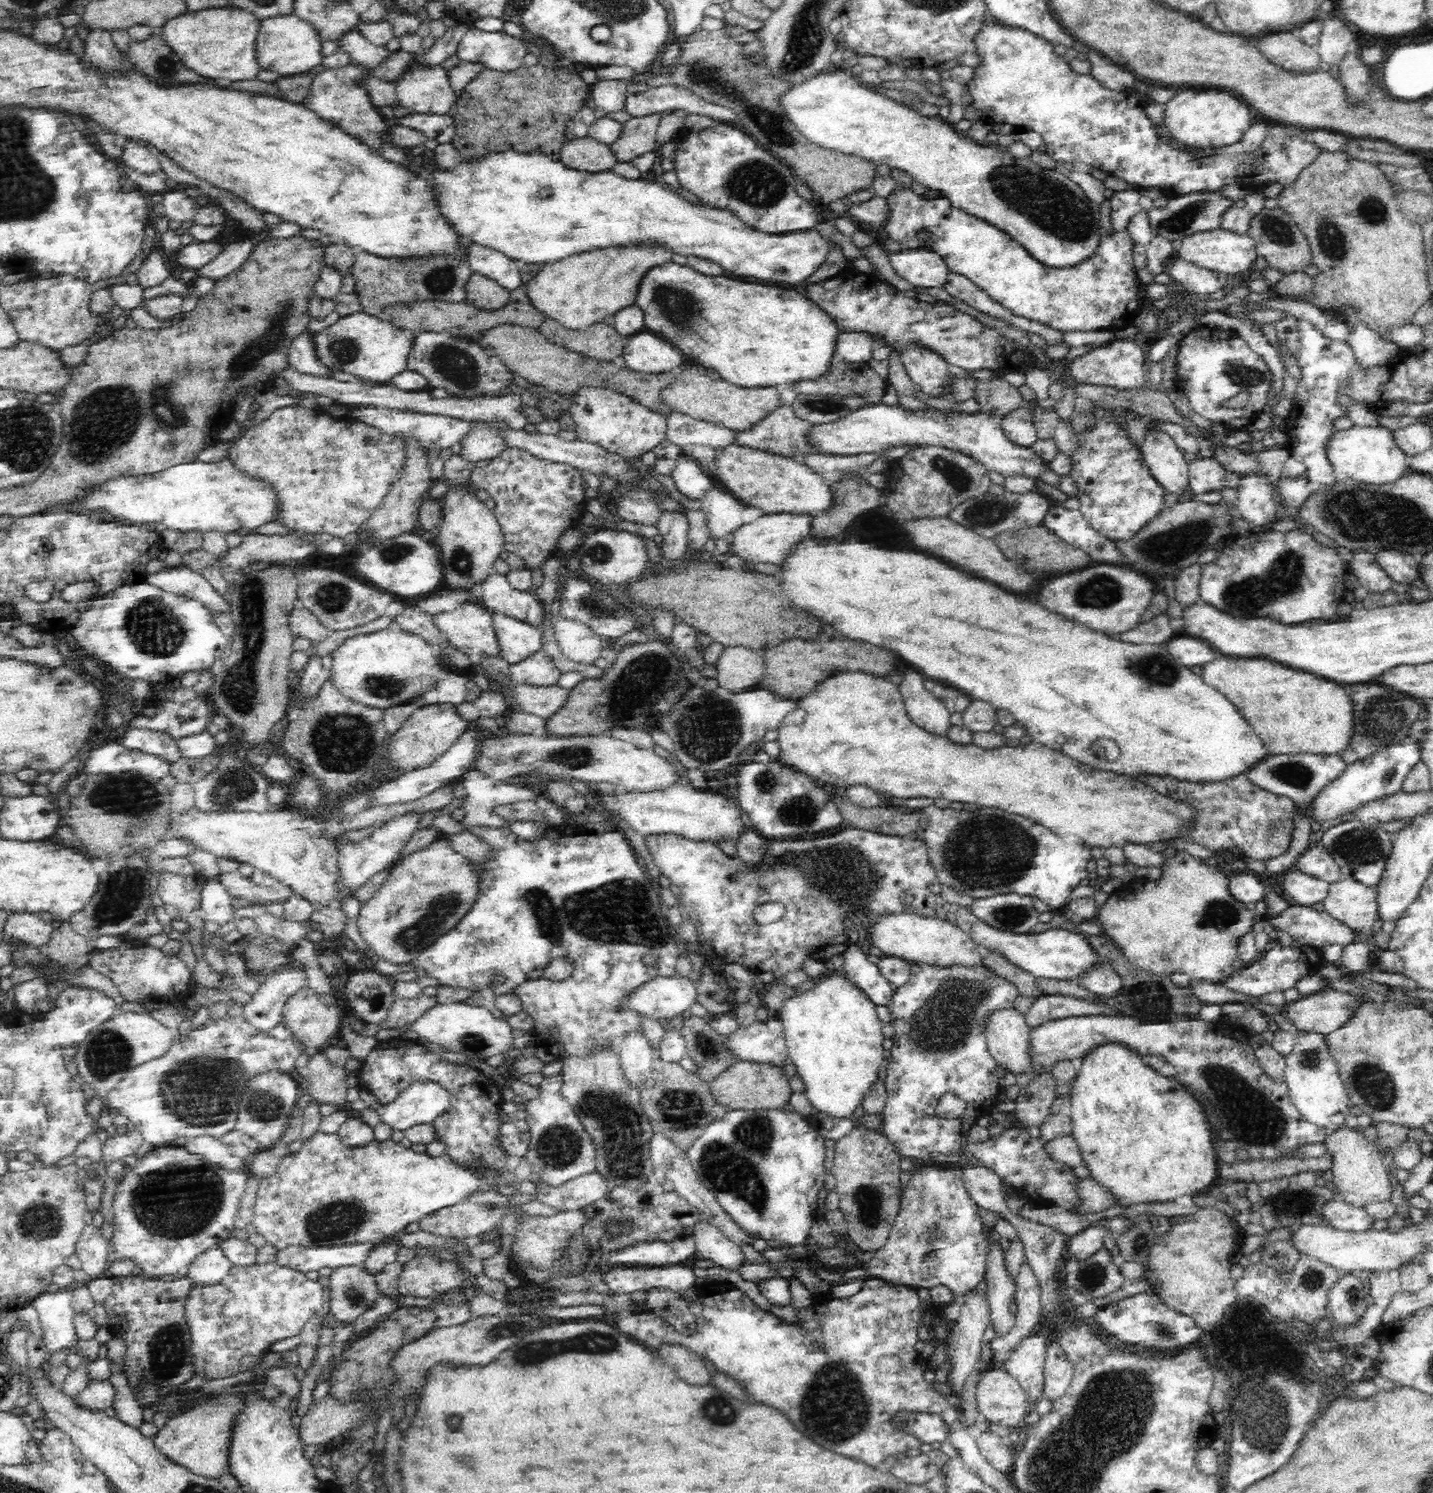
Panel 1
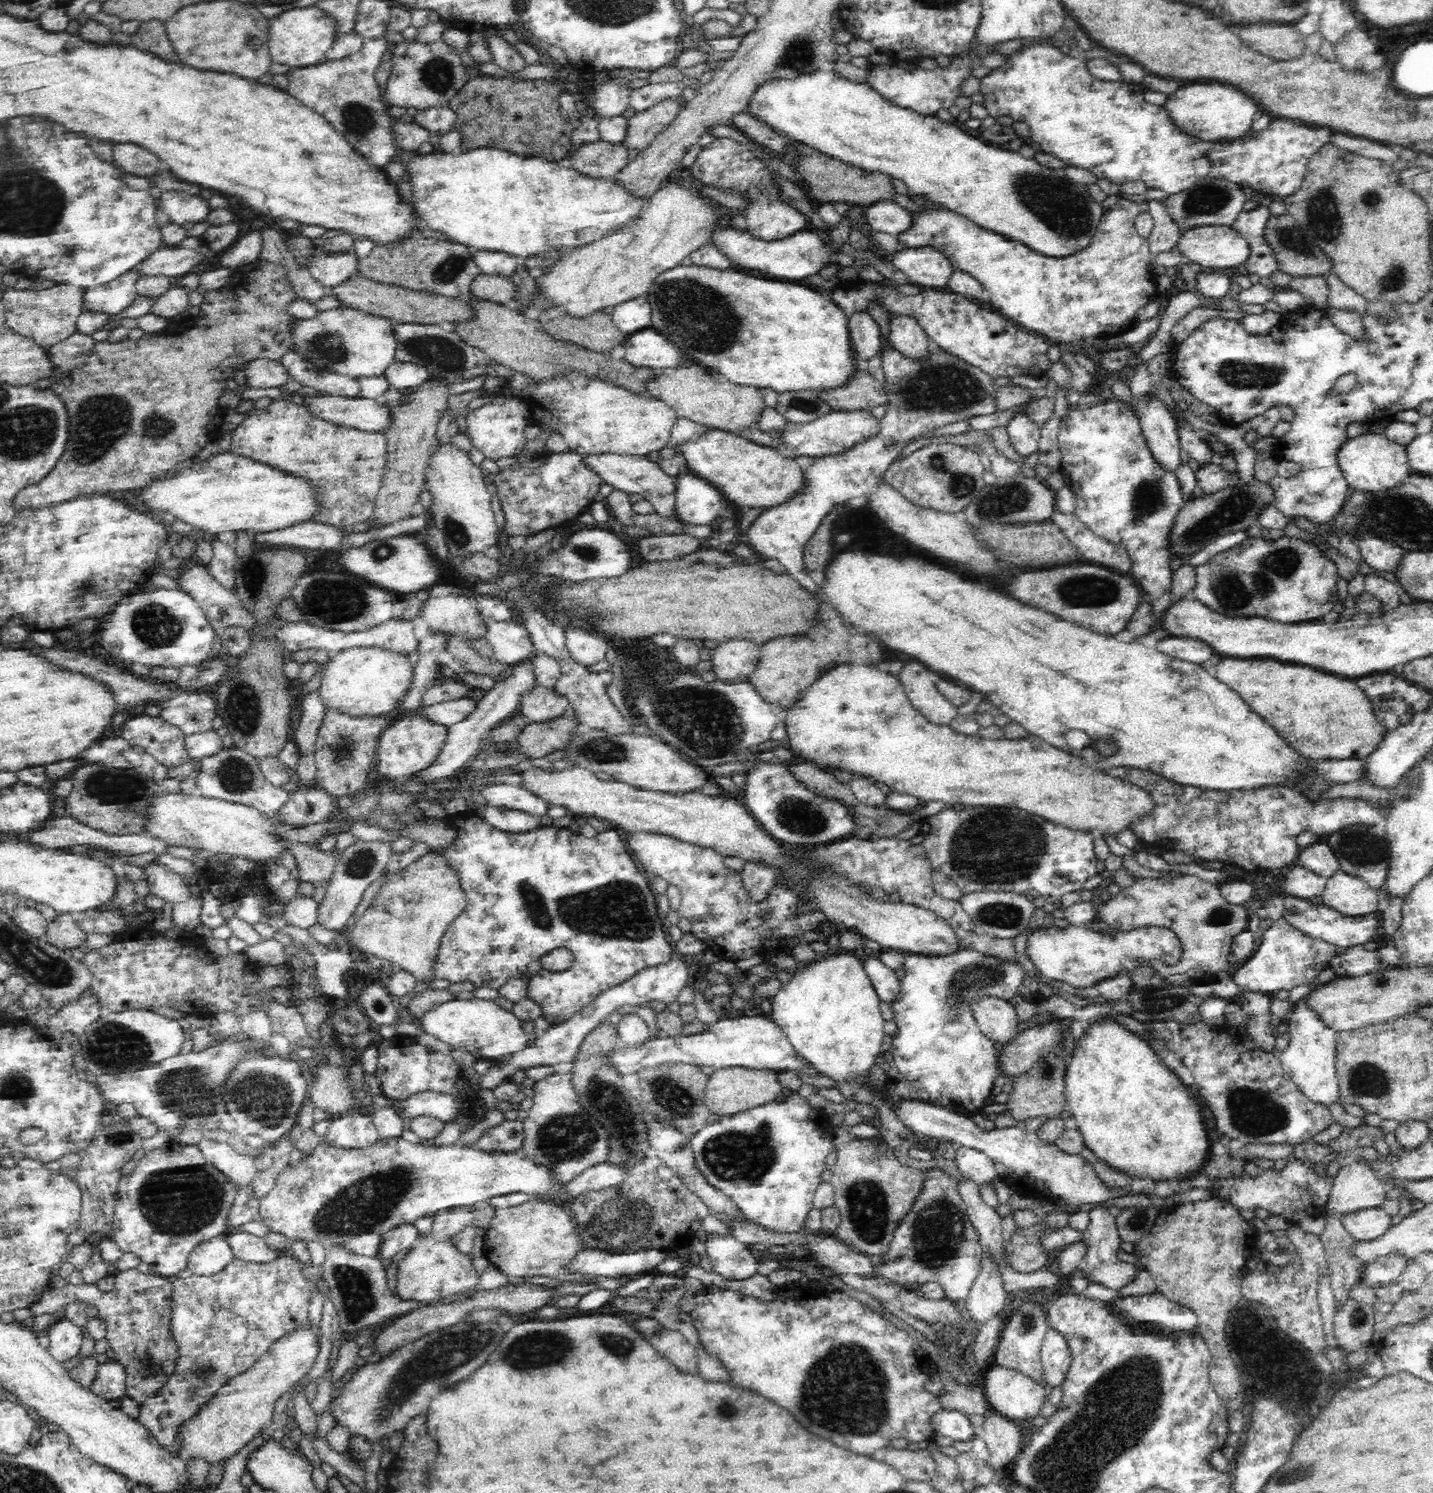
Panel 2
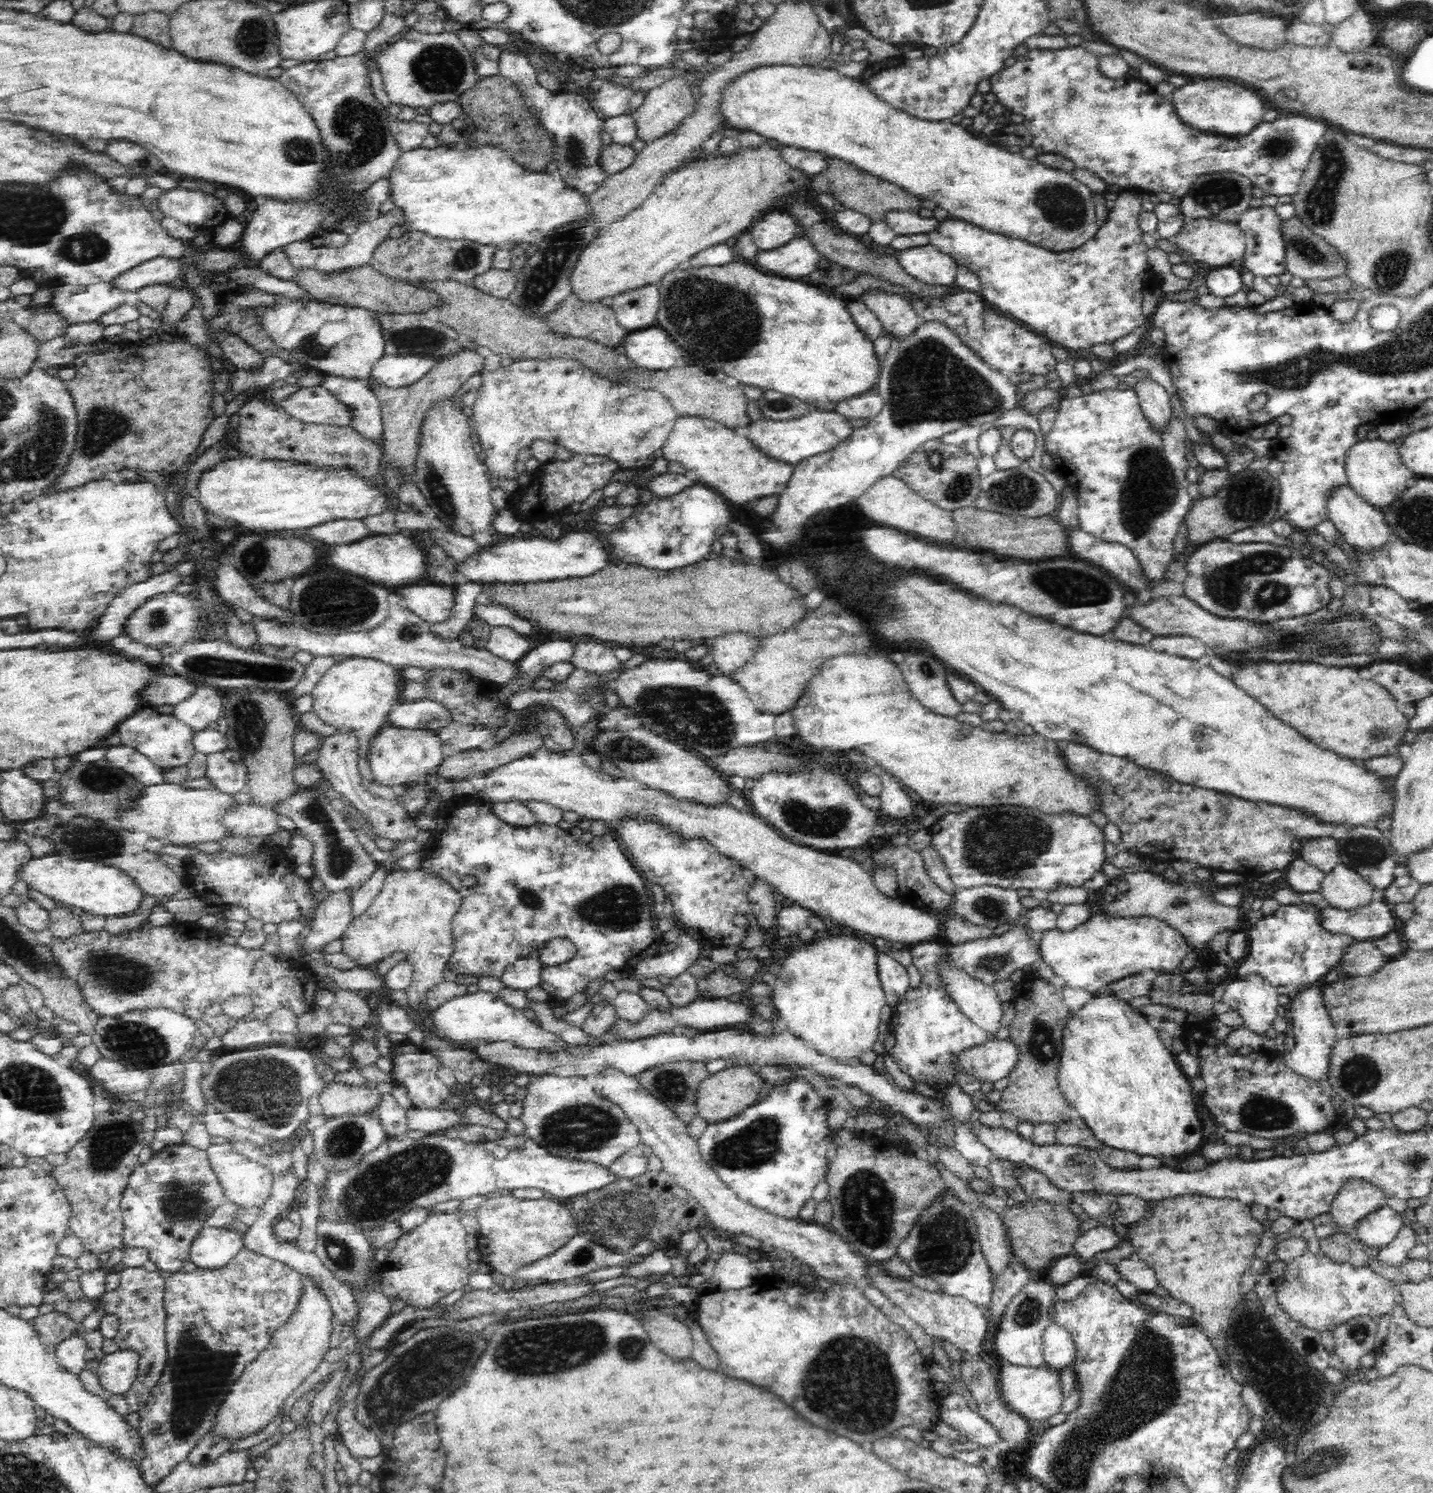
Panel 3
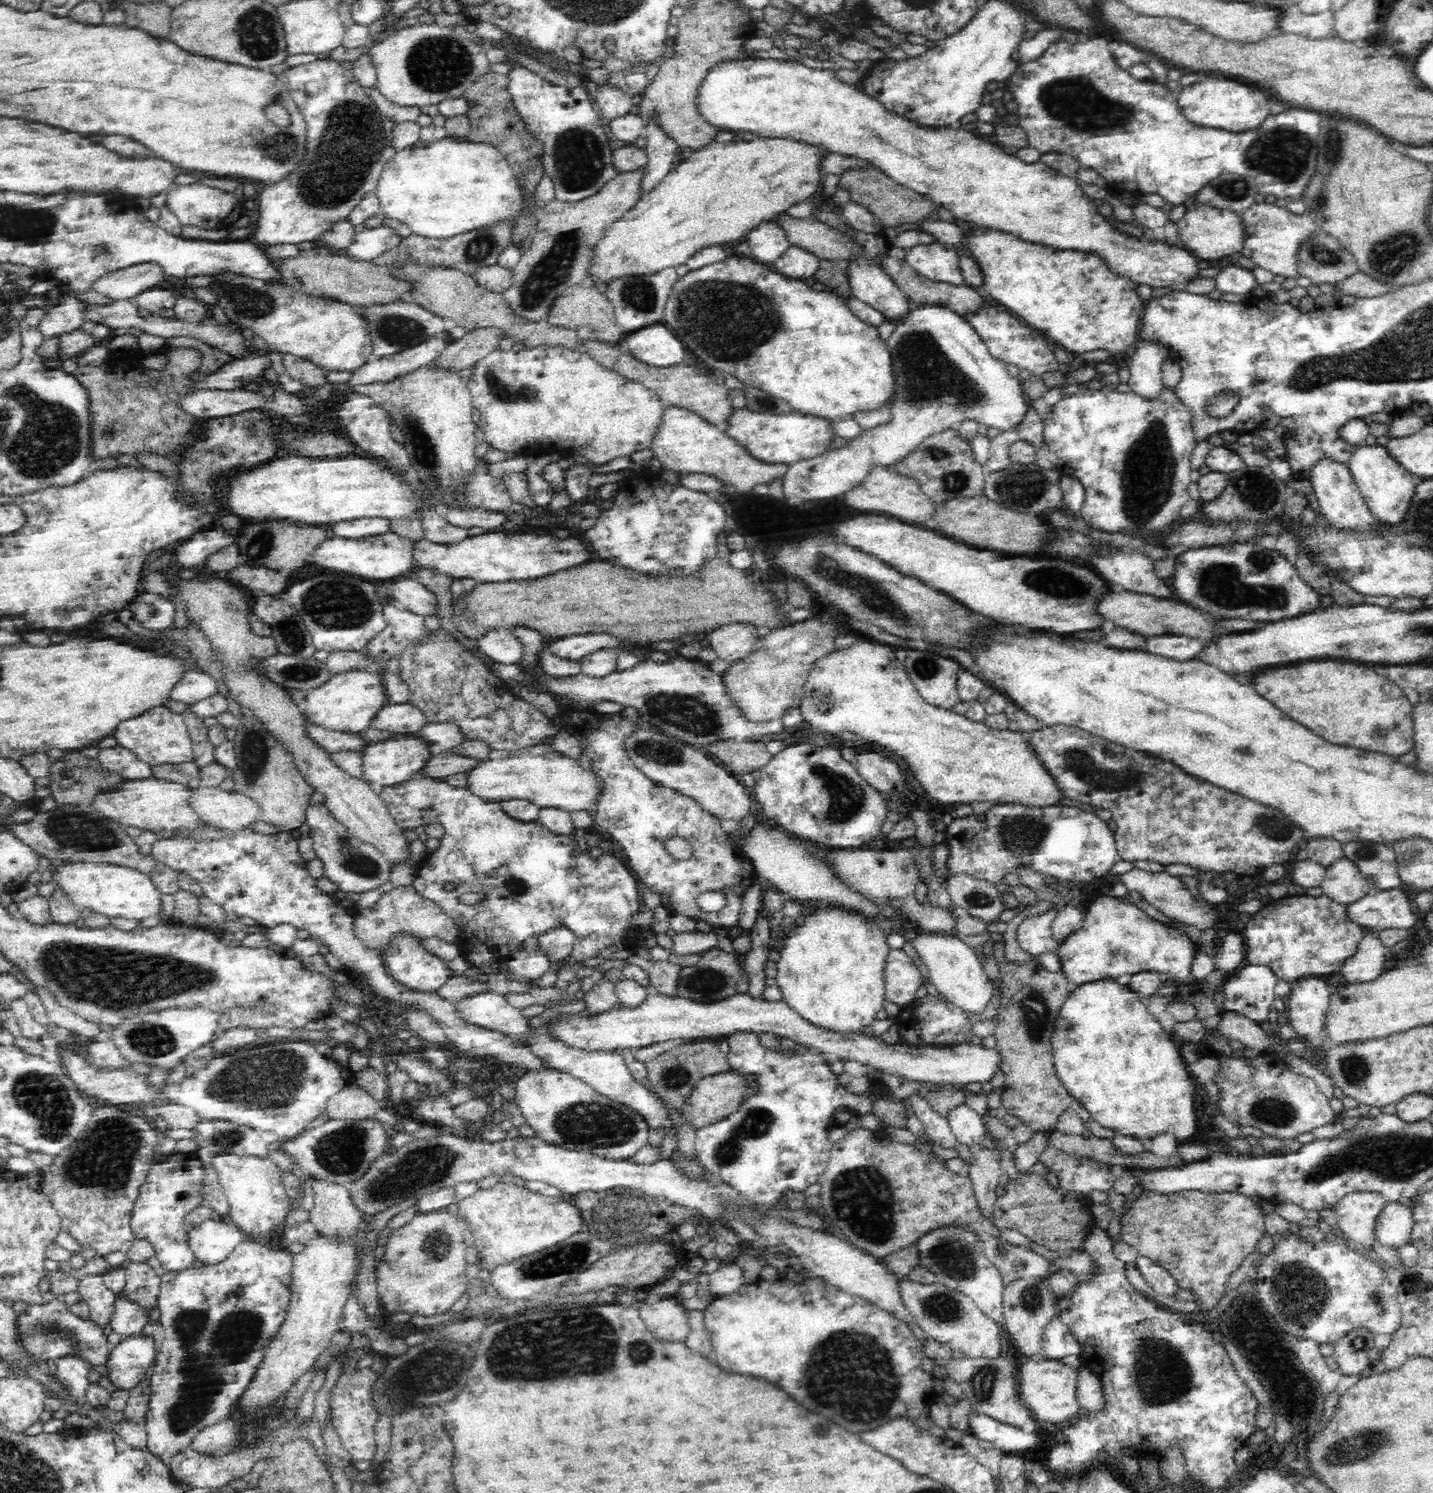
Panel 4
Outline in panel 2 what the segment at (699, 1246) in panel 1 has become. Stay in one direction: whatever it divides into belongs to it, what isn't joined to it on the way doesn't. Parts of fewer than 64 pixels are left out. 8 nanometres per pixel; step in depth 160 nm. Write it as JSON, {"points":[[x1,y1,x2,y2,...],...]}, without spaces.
{"points":[[712,1233,705,1240,705,1254,713,1265,713,1271,724,1280,740,1282,757,1273,757,1254,730,1234]]}

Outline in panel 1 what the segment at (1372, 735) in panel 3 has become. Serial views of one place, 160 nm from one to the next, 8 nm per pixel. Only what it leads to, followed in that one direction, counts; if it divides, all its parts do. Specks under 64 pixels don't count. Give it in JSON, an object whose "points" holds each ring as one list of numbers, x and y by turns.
{"points":[[1218,658,1202,666,1202,676,1206,682,1226,694,1238,704,1238,710,1244,714,1256,732,1262,734,1266,745,1270,744,1272,754,1338,754,1340,755,1354,738,1354,704,1346,686,1335,683,1326,677,1319,677,1310,672,1286,668,1271,660,1252,658]]}

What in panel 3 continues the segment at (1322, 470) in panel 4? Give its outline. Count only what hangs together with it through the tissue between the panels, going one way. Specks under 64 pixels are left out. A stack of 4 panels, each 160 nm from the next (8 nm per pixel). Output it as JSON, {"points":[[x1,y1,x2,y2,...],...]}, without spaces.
{"points":[[1347,483,1332,488,1326,496,1325,514,1327,519,1334,524,1343,540,1350,546,1360,551,1373,551,1380,545,1386,544,1390,532,1388,524,1384,520,1384,514,1374,508,1365,498,1359,496]]}

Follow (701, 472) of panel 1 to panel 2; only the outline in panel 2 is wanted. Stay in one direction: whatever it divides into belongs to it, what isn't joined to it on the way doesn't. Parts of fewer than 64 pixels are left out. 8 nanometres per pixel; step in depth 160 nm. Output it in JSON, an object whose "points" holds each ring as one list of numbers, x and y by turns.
{"points":[[683,471,678,475,677,492,671,518,692,524,692,526,715,526,722,512,726,512,726,499,719,491,716,491,708,482,696,477,689,471]]}

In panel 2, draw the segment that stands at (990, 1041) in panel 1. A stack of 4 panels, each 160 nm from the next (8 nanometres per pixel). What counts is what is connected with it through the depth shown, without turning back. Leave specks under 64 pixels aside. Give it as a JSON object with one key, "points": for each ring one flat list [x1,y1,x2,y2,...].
{"points":[[995,996,978,997,969,1004,969,1009,982,1034,994,1042,1003,1045,1018,1034,1020,1019,1008,1000]]}

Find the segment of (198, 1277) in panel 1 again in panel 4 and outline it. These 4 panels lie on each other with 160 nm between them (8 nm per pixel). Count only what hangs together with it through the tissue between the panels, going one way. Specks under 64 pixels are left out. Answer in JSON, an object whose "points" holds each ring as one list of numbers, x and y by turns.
{"points":[[216,1215,188,1228,187,1239,195,1259,204,1265,222,1262,244,1241,236,1225]]}

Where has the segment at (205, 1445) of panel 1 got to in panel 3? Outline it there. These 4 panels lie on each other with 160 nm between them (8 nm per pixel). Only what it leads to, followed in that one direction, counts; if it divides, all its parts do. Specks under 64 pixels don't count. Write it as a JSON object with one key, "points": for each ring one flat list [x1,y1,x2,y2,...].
{"points":[[302,1275,301,1279,301,1295,299,1296,298,1306,290,1314,286,1324,278,1328,278,1331,272,1336,270,1343,261,1353,261,1356,258,1356,256,1361,249,1364,246,1373,226,1396,226,1400,222,1402,222,1407,218,1410,216,1418,214,1418,212,1433,220,1433,222,1437,234,1437,236,1440,236,1438,243,1438,244,1435,250,1436,265,1428,278,1414,278,1410,286,1402,286,1398,318,1368,318,1364,323,1361,324,1356,330,1350,330,1337,335,1325,333,1323,335,1318,333,1306,331,1306,328,1295,324,1293,324,1289,318,1285,316,1279,312,1279,310,1275]]}

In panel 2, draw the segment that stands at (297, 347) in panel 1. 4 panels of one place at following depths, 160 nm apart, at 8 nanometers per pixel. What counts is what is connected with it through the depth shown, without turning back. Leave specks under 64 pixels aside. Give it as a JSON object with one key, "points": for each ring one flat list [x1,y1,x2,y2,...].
{"points":[[292,349,279,361,292,381,314,388,324,395,346,398,362,398,361,389,356,379,334,372,324,371,302,360]]}

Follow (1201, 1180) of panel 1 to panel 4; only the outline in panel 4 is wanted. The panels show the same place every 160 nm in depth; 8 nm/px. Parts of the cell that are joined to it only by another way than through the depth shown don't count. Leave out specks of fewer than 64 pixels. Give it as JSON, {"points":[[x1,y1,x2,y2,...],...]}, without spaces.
{"points":[[1106,977,1076,985,1059,1006,1053,1030,1050,1042,1057,1077,1070,1096,1086,1107,1094,1121,1115,1133,1134,1135,1142,1140,1168,1129,1176,1133,1178,1142,1191,1138,1196,1130,1196,1116,1194,1082,1188,1064,1173,1035,1166,1033,1148,1004,1128,985]]}

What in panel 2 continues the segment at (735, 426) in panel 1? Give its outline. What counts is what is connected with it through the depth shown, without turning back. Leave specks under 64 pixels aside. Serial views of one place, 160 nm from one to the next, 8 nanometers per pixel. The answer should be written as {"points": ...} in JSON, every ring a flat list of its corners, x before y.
{"points":[[700,366,676,367,672,372,654,375,644,387,648,395,666,401,679,419,684,418,704,427,720,428,735,434,756,424,762,408,766,408,760,389,720,382,714,376,706,376,706,370]]}

